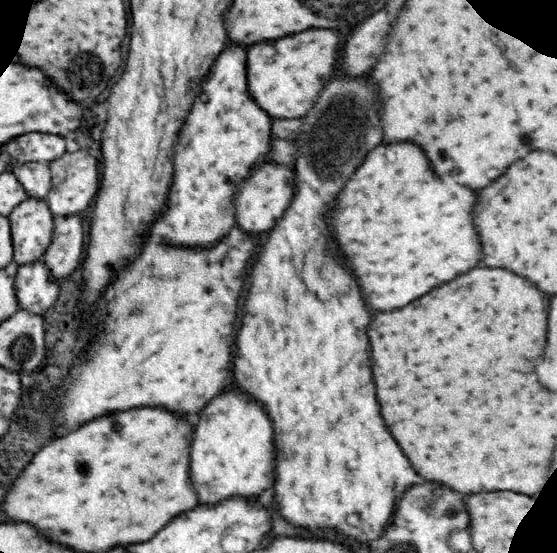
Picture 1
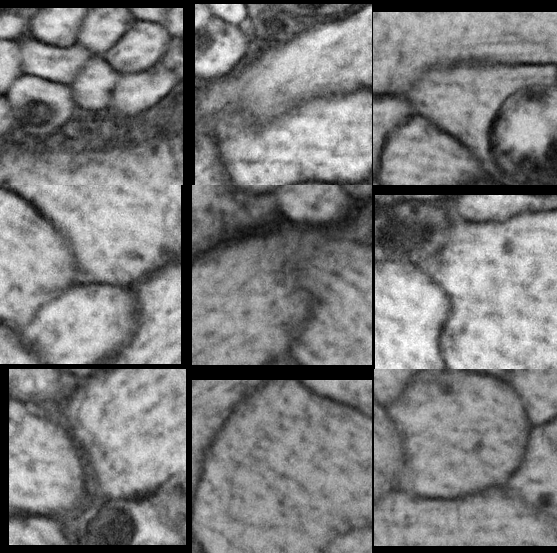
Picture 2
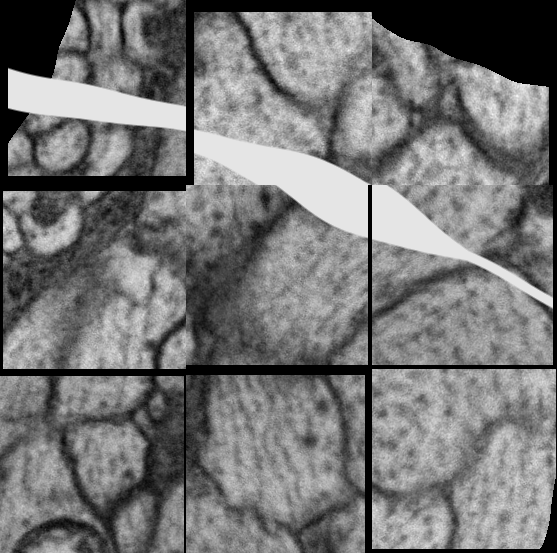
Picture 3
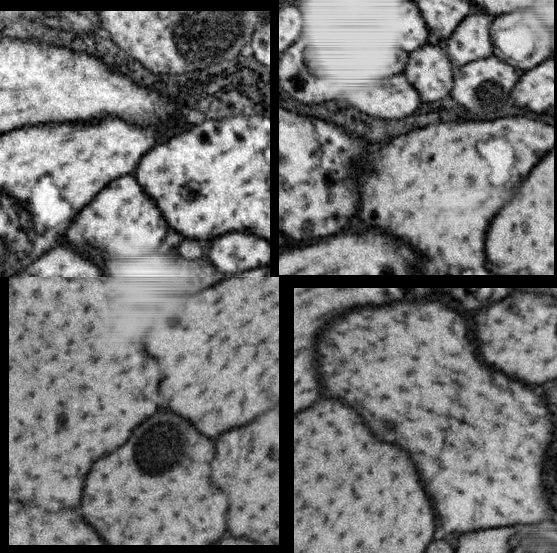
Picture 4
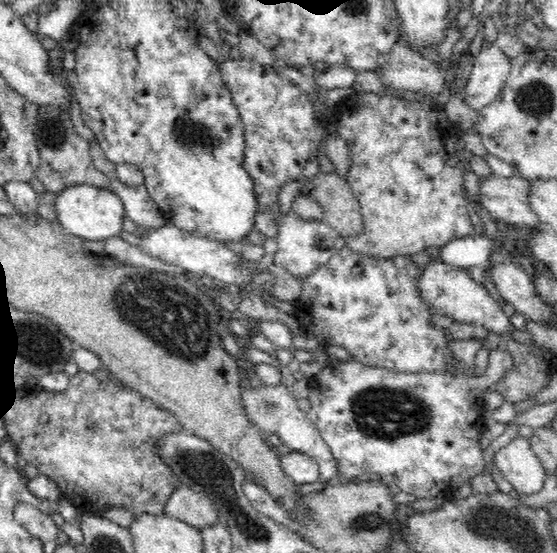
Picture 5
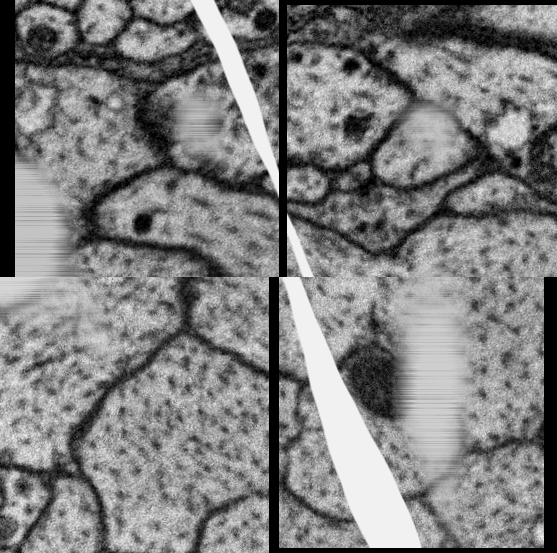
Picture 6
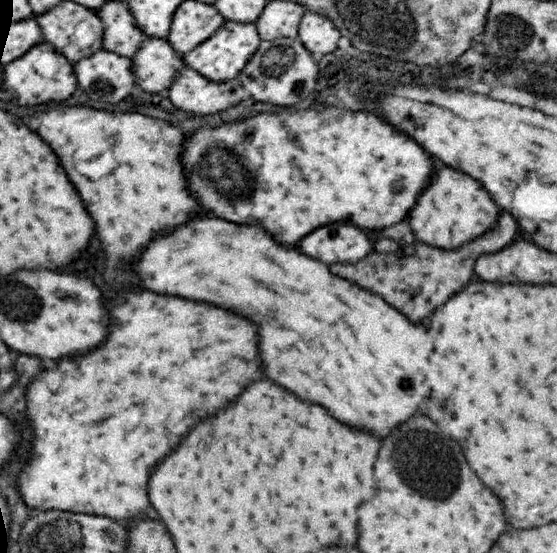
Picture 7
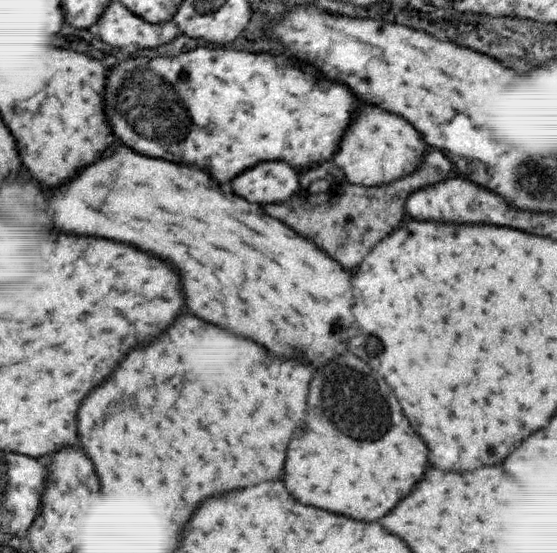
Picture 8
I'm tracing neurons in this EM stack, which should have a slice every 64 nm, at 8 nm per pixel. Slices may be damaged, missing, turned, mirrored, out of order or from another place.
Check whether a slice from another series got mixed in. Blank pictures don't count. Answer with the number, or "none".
5

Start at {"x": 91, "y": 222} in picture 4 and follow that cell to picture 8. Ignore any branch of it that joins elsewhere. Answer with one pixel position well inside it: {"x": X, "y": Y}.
{"x": 378, "y": 147}

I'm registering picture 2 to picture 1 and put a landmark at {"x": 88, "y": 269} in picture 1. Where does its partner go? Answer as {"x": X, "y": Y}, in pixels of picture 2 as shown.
{"x": 145, "y": 117}

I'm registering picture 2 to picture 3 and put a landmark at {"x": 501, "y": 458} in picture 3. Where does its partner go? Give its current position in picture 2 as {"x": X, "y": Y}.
{"x": 356, "y": 550}

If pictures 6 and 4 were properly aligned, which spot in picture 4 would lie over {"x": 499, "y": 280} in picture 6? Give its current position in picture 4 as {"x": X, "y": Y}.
{"x": 55, "y": 341}

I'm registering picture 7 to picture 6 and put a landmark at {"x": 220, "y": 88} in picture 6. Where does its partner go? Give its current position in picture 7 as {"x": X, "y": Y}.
{"x": 272, "y": 147}

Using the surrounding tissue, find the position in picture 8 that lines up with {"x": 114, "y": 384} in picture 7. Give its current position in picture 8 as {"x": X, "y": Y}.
{"x": 48, "y": 323}

